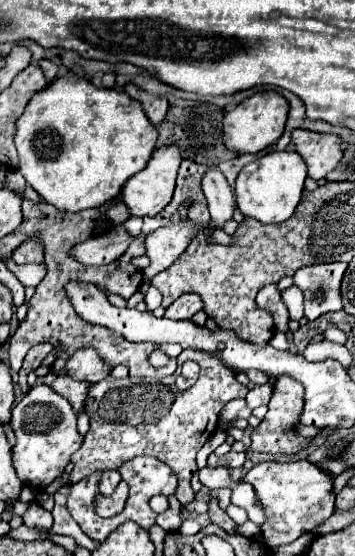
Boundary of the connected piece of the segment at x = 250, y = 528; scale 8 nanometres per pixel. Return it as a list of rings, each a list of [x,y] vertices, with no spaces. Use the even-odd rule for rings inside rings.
[[[247,520],[243,525],[236,525],[236,533],[247,538],[254,538],[261,534],[261,530],[252,521]]]

